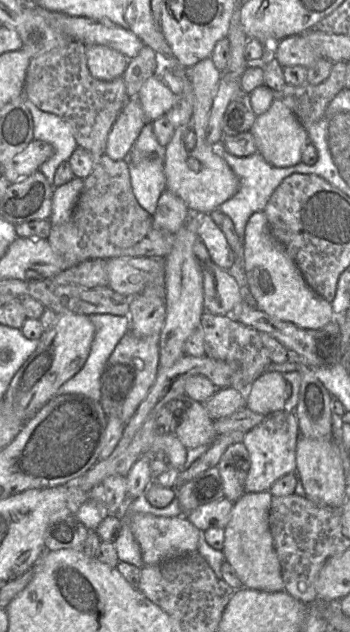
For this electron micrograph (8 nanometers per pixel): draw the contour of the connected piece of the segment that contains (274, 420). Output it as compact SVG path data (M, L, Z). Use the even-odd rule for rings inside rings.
M284 409L266 415L263 421L246 432L242 443L250 458L250 468L245 480L245 493L269 491L273 483L289 473L296 473L296 444L299 426L293 410Z

